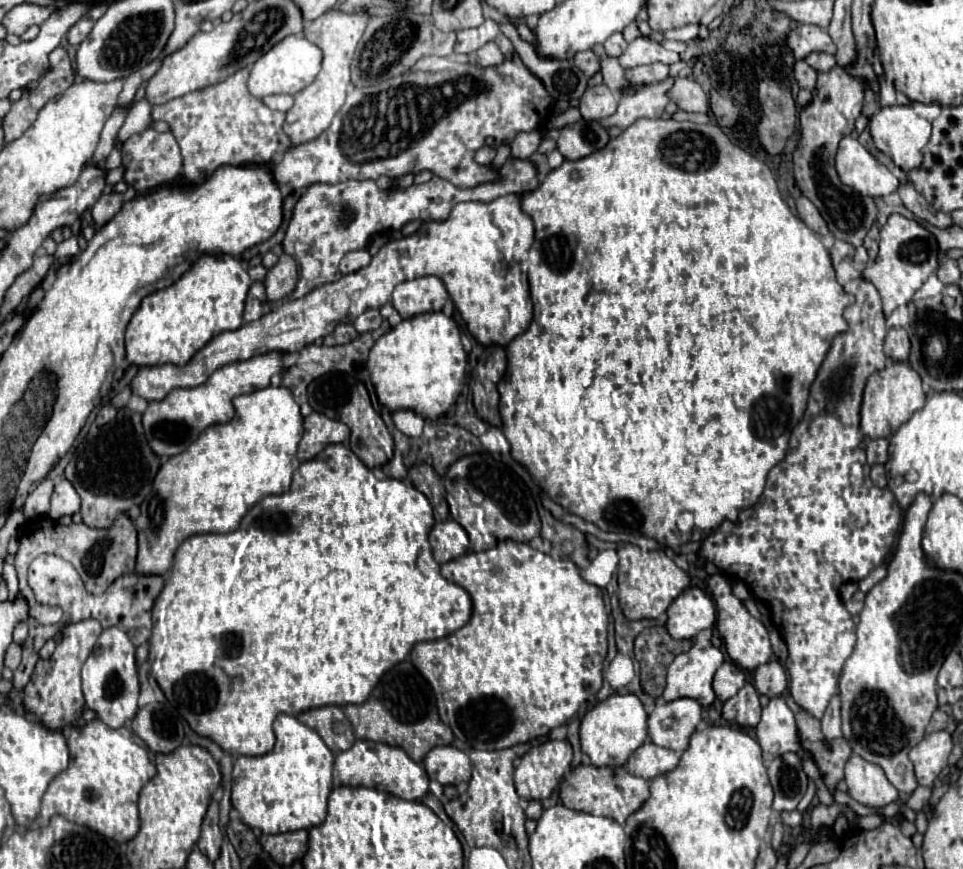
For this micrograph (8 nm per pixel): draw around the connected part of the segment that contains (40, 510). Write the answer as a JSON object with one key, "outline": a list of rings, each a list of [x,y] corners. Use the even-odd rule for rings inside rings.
{"outline":[[[43,479],[27,497],[25,505],[23,505],[23,515],[27,521],[37,519],[41,515],[47,515],[49,511],[49,499],[53,495],[53,481],[51,479]]]}

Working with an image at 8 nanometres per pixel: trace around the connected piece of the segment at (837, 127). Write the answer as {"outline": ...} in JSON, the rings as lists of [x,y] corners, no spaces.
{"outline":[[[835,65],[831,71],[819,73],[817,89],[813,93],[813,99],[811,99],[809,105],[805,105],[801,109],[801,115],[799,115],[799,119],[801,119],[801,139],[799,139],[799,143],[793,151],[793,175],[795,175],[797,187],[819,209],[819,213],[823,215],[823,219],[825,219],[829,231],[833,233],[833,237],[839,239],[839,241],[847,241],[855,247],[863,245],[863,239],[865,239],[867,231],[871,229],[871,225],[877,219],[877,207],[875,207],[871,197],[861,197],[851,187],[841,183],[841,179],[837,175],[837,169],[835,169],[835,153],[837,153],[839,141],[853,131],[855,119],[859,117],[861,107],[863,107],[863,85],[853,75],[849,75],[845,67]]]}

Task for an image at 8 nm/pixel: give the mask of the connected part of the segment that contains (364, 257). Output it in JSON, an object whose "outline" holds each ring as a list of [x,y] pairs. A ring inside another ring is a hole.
{"outline":[[[361,249],[361,251],[351,251],[351,253],[347,253],[347,255],[341,259],[339,269],[341,269],[341,273],[355,273],[355,271],[367,267],[369,261],[371,261],[371,255],[369,255],[365,249]]]}

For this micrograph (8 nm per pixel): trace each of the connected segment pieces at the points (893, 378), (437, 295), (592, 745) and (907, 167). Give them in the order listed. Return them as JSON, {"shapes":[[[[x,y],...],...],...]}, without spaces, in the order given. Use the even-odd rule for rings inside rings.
{"shapes":[[[[889,363],[889,367],[873,373],[867,379],[861,403],[861,433],[871,439],[891,437],[899,429],[899,425],[909,421],[909,417],[923,405],[925,393],[921,389],[921,377],[917,375],[917,371],[907,363]]],[[[419,277],[397,285],[391,305],[403,319],[409,319],[413,315],[441,311],[447,299],[447,289],[439,277]]],[[[611,695],[591,709],[581,721],[581,749],[589,755],[591,765],[625,765],[629,755],[647,739],[647,713],[635,695]]],[[[893,105],[893,107],[881,107],[879,113],[875,113],[869,121],[869,129],[871,129],[871,137],[873,143],[879,151],[883,151],[885,155],[889,155],[893,159],[893,163],[897,167],[901,167],[903,171],[913,171],[921,165],[923,155],[921,149],[923,145],[927,145],[927,141],[931,139],[933,133],[933,121],[927,121],[923,117],[919,117],[913,107],[901,107],[901,105]]]]}

